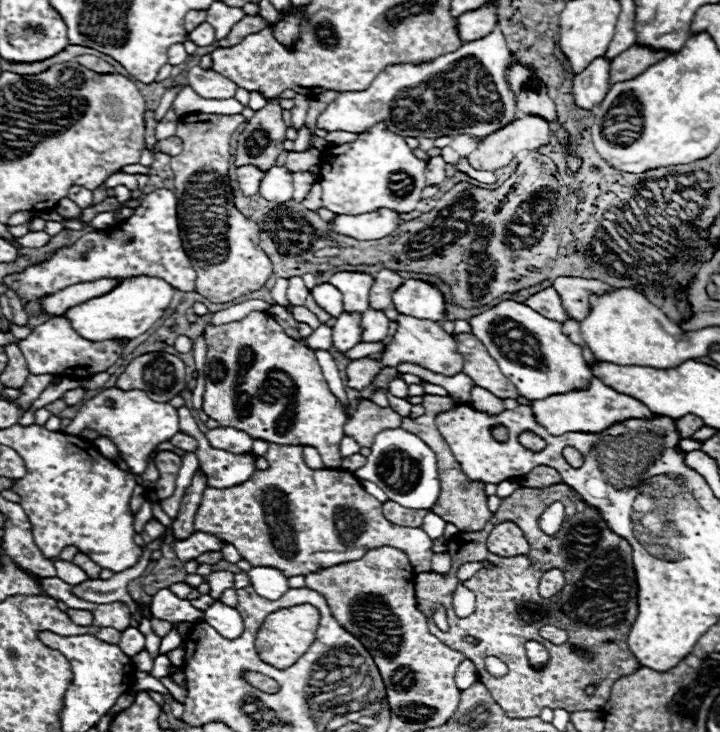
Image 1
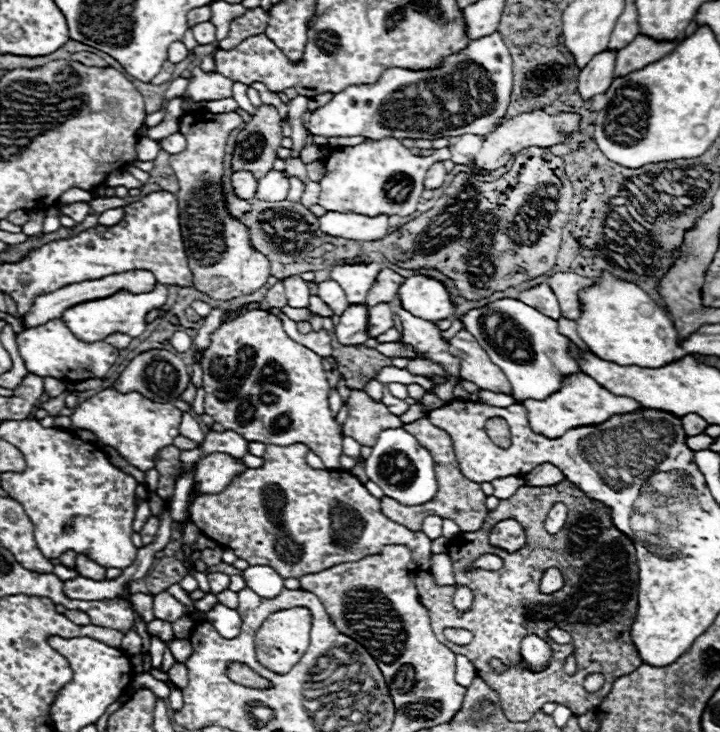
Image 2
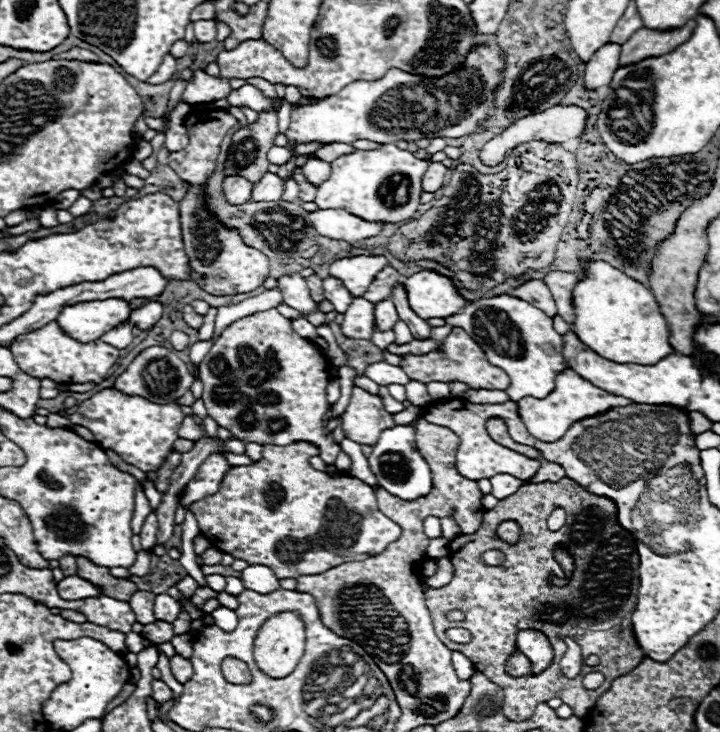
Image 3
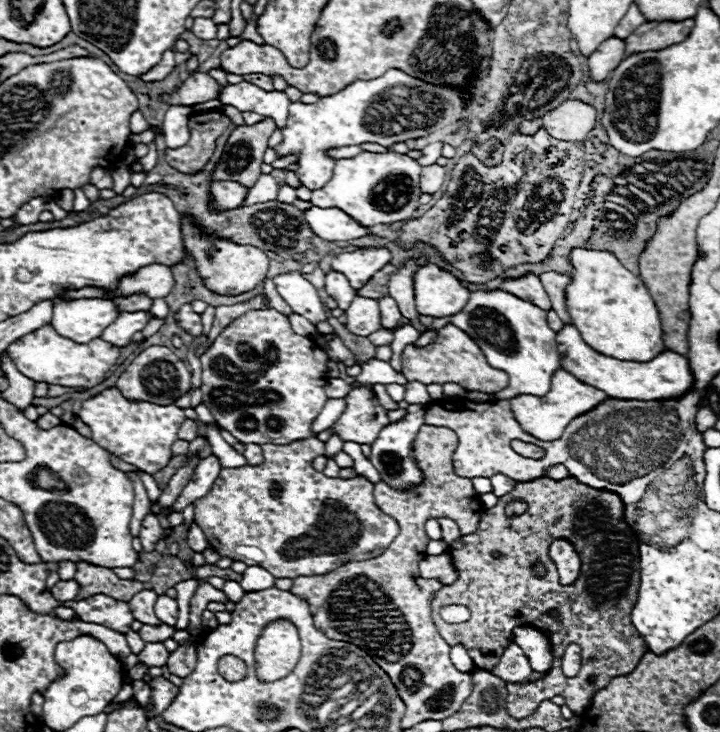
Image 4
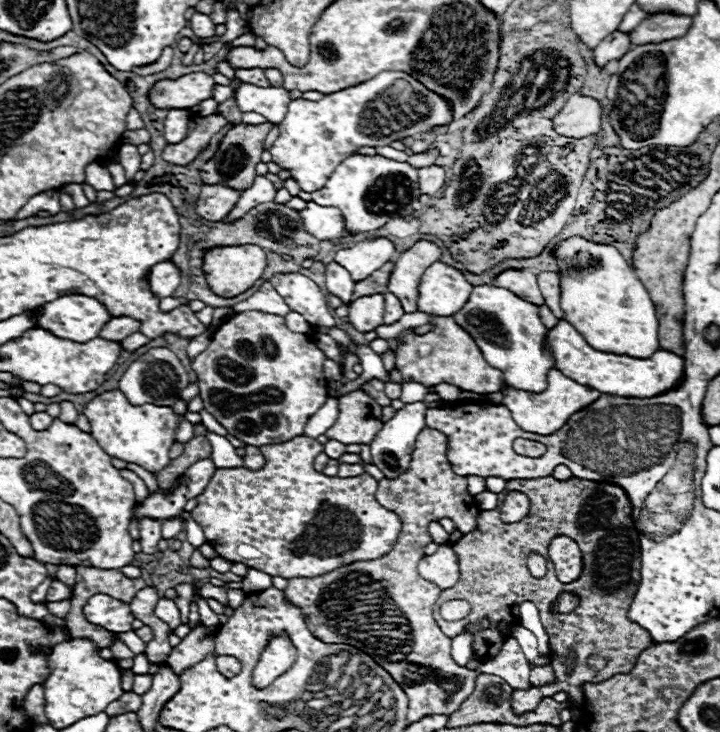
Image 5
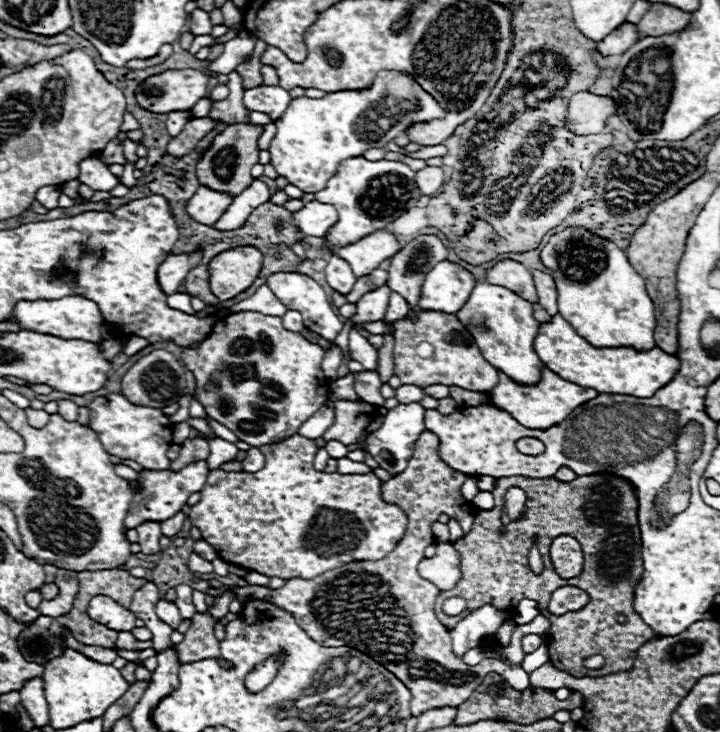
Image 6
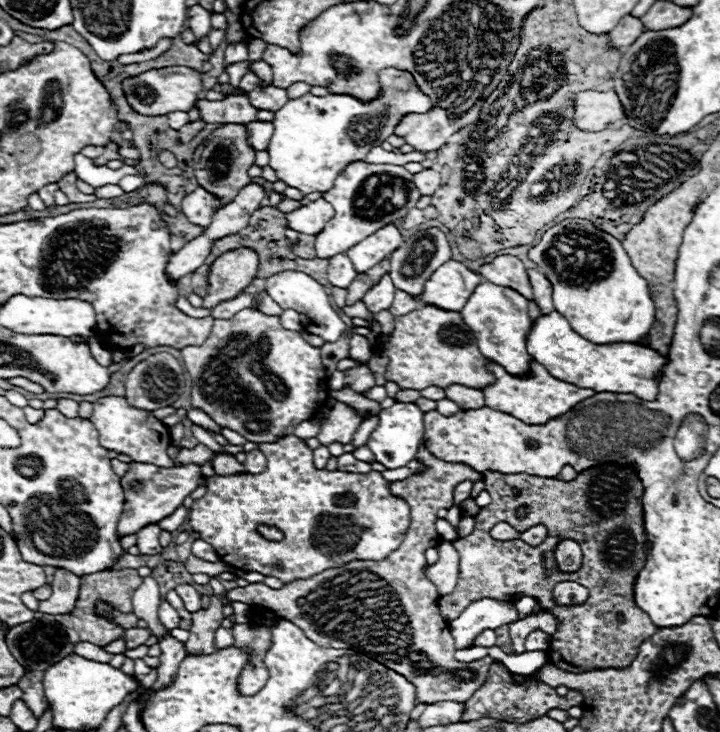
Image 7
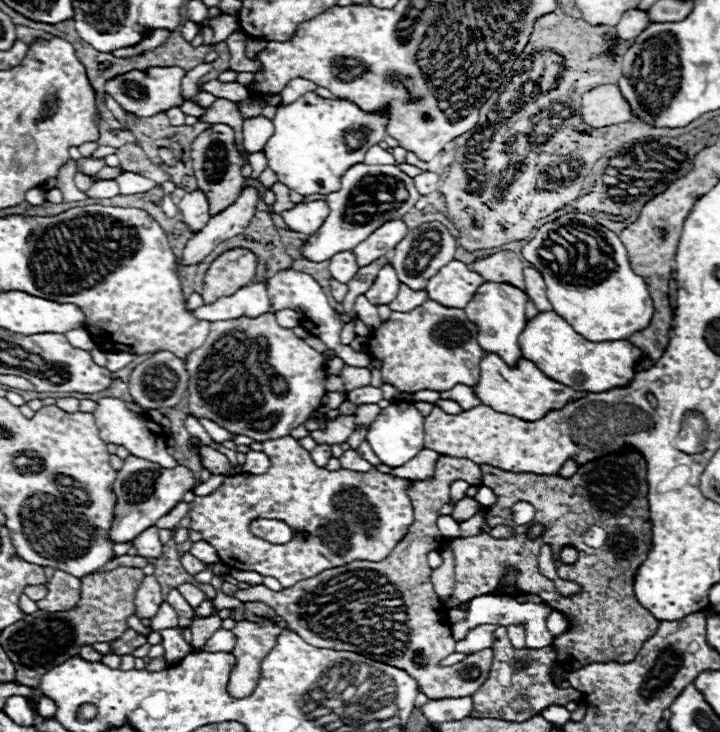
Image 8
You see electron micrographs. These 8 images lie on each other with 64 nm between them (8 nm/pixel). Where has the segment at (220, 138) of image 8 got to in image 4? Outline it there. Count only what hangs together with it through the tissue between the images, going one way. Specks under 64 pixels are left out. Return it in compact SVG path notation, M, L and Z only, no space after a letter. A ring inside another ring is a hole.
M264 118L252 126L238 126L220 158L220 164L212 172L214 180L236 180L244 186L256 184L262 174L264 152L268 150L268 138L276 130L276 122L272 118Z

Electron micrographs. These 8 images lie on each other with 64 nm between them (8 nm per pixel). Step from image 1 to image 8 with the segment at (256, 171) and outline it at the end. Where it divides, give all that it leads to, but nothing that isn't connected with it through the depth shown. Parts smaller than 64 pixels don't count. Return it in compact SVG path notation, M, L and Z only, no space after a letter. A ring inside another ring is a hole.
M194 190L190 194L186 194L180 200L180 214L184 218L184 222L198 232L200 228L204 228L204 224L208 224L210 220L210 206L208 206L208 198L202 190Z

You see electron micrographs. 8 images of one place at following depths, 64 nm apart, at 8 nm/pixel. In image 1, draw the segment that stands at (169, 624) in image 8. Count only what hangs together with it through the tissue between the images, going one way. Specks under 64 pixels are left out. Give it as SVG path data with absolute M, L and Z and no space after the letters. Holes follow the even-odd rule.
M162 588L152 596L150 612L154 618L170 622L198 622L204 620L204 612L196 610L190 600L178 598L170 588Z

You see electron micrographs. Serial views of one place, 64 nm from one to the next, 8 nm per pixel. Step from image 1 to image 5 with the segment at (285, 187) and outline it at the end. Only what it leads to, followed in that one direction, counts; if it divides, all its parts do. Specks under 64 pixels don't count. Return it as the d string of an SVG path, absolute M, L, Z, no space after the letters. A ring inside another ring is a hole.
M256 176L252 188L244 190L238 204L230 210L228 220L234 220L236 216L242 216L244 212L248 212L248 208L254 208L256 204L264 204L264 202L272 202L276 196L276 188L274 184L266 178L266 176Z

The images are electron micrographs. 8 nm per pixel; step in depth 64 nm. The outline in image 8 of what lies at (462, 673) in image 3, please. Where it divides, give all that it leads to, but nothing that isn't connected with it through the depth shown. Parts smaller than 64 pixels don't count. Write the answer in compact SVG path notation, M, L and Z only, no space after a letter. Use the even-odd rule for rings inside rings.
M478 596L468 604L464 620L458 620L452 624L452 636L456 642L464 640L470 630L482 626L482 624L498 624L498 626L510 626L510 624L526 624L526 648L541 648L549 645L547 634L546 616L552 612L552 608L546 608L546 604L518 604L514 598L508 596Z

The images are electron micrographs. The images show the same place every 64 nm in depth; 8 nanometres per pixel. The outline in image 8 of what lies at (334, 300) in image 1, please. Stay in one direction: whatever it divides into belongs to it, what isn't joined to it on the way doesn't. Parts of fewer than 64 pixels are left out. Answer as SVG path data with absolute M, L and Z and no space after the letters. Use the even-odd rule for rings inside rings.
M340 252L330 258L330 276L334 280L346 284L348 280L354 278L356 272L358 272L358 264L356 264L356 258L352 256L352 252Z

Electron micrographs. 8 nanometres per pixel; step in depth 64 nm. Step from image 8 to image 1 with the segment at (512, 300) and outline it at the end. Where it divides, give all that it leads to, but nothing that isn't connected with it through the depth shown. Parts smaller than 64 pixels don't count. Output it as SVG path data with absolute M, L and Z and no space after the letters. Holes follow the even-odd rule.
M504 300L498 306L470 318L470 326L472 326L472 334L488 348L488 354L500 364L500 370L504 372L504 376L508 380L512 380L512 384L516 384L518 392L524 398L542 400L546 396L564 394L570 390L588 390L590 380L594 378L590 366L582 358L582 348L568 340L568 336L562 332L562 324L540 316L538 312L534 312L532 308L528 308L524 304Z

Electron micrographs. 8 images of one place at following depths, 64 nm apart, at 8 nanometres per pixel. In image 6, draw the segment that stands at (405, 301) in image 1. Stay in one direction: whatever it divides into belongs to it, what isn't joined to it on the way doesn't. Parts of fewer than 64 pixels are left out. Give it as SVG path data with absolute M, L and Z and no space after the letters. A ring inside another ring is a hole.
M454 262L436 264L424 278L418 308L444 314L456 314L470 298L476 280L468 270Z

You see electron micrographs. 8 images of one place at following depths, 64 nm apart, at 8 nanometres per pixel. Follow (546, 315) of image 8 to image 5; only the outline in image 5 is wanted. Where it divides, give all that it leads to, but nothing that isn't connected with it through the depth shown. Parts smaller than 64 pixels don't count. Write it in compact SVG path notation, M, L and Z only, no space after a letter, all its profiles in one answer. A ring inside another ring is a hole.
M560 320L558 326L550 330L548 342L550 342L554 360L556 360L554 368L558 368L560 372L564 372L564 376L568 376L580 384L596 388L610 396L652 398L652 396L660 396L672 388L676 388L684 380L684 358L680 358L672 352L666 352L666 350L658 350L650 358L644 358L644 360L598 352L566 320Z

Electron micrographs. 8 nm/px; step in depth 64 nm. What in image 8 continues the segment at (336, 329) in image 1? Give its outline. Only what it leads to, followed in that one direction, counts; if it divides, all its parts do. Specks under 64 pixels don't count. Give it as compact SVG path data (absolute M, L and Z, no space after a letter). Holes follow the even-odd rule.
M388 266L388 268L380 270L380 276L376 278L376 284L372 284L372 288L364 296L374 306L378 306L378 304L390 304L396 298L398 288L400 288L400 282L398 282L394 270Z

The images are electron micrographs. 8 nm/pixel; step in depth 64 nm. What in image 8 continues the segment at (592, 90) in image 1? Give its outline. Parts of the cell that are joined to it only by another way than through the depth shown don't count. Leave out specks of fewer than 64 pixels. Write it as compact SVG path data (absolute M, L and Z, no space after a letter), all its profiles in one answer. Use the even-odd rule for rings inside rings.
M628 10L624 12L620 24L616 26L616 34L620 40L634 40L644 28L648 28L648 14L646 12L636 12L636 10Z

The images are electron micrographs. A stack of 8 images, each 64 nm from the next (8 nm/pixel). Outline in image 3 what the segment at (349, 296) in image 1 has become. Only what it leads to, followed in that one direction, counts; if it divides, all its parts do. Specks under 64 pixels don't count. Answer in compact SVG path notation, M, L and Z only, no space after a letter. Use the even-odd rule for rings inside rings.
M352 256L330 264L330 274L344 282L352 298L362 298L380 268L388 266L384 256Z

